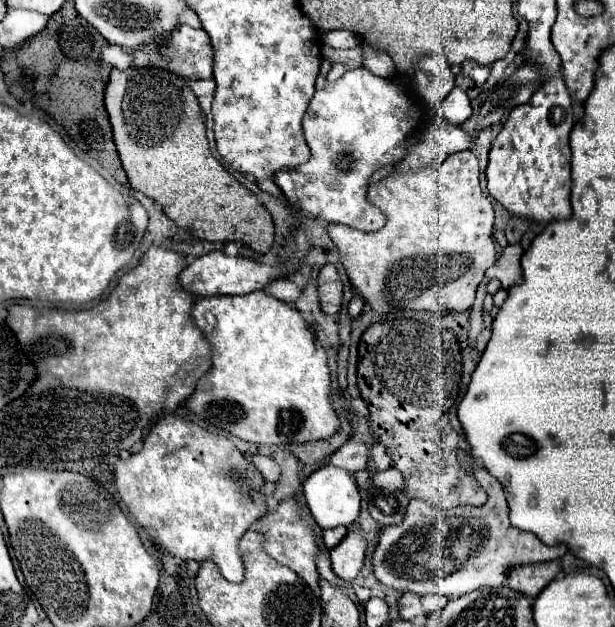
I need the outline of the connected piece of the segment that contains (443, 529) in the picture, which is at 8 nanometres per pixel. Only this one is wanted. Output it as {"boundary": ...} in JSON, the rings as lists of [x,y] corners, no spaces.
{"boundary":[[[486,475],[486,493],[488,501],[480,507],[464,505],[464,509],[432,509],[426,501],[412,499],[408,503],[408,511],[402,523],[384,527],[378,535],[378,545],[374,551],[374,575],[380,583],[394,587],[398,591],[412,591],[418,595],[428,593],[440,593],[440,595],[454,595],[460,597],[464,593],[470,593],[478,587],[502,587],[504,585],[504,573],[512,569],[512,565],[528,565],[528,563],[544,563],[560,559],[568,547],[564,543],[558,543],[554,547],[544,545],[536,535],[518,531],[508,521],[508,501],[504,497],[504,489],[496,477]]]}

